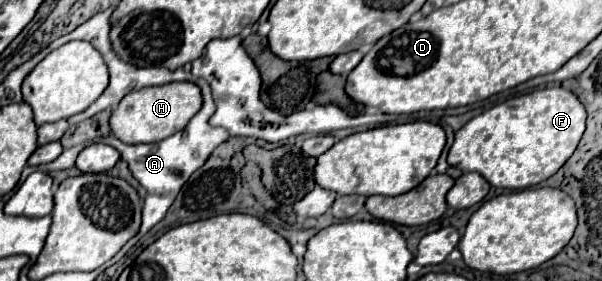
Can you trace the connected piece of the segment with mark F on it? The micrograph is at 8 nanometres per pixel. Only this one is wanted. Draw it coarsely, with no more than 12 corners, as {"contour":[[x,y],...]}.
{"contour":[[565,88],[497,104],[447,162],[491,186],[553,176],[585,132]]}

